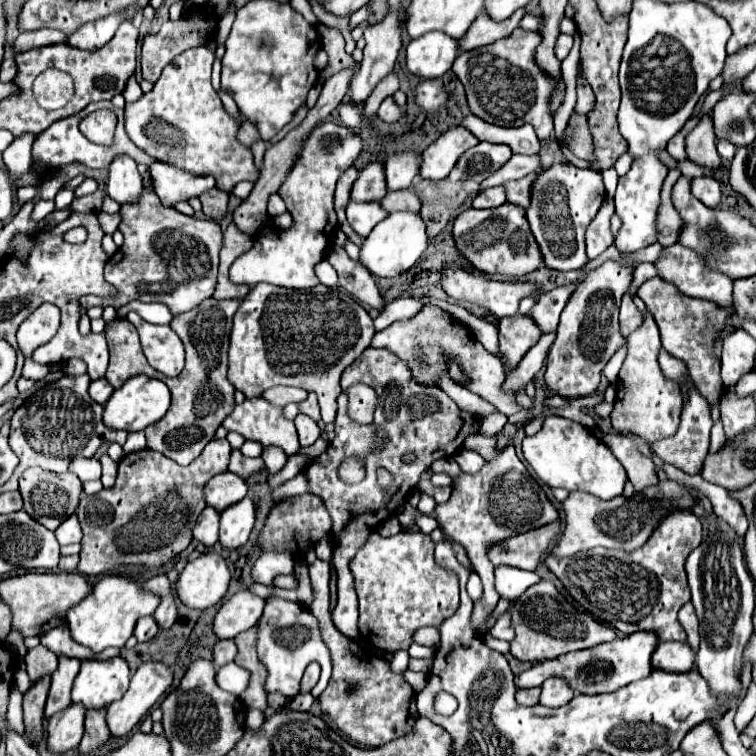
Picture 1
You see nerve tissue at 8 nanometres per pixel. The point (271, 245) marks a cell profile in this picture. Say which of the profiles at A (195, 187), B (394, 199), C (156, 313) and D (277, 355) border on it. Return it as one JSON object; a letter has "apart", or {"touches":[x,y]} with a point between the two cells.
{"A":"apart","B":"apart","C":"apart","D":{"touches":[284,286]}}

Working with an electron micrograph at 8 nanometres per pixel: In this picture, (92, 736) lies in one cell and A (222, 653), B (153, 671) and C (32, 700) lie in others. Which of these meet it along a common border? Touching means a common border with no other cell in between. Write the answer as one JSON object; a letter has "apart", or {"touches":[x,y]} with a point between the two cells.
{"A":"apart","B":{"touches":[107,723]},"C":"apart"}

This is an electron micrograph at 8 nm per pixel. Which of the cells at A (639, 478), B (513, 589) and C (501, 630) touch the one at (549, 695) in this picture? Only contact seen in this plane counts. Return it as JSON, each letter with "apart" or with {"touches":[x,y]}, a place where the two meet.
{"A":"apart","B":"apart","C":"apart"}

